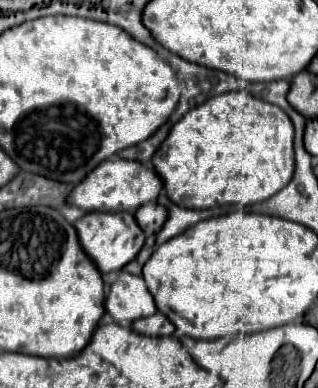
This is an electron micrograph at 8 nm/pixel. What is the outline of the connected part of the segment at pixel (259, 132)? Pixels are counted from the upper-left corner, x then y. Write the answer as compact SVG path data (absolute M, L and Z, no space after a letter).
M246 89L230 91L190 109L170 131L154 155L154 169L166 183L170 201L188 209L216 205L254 205L286 187L294 175L294 125L290 117L268 101L250 95Z

